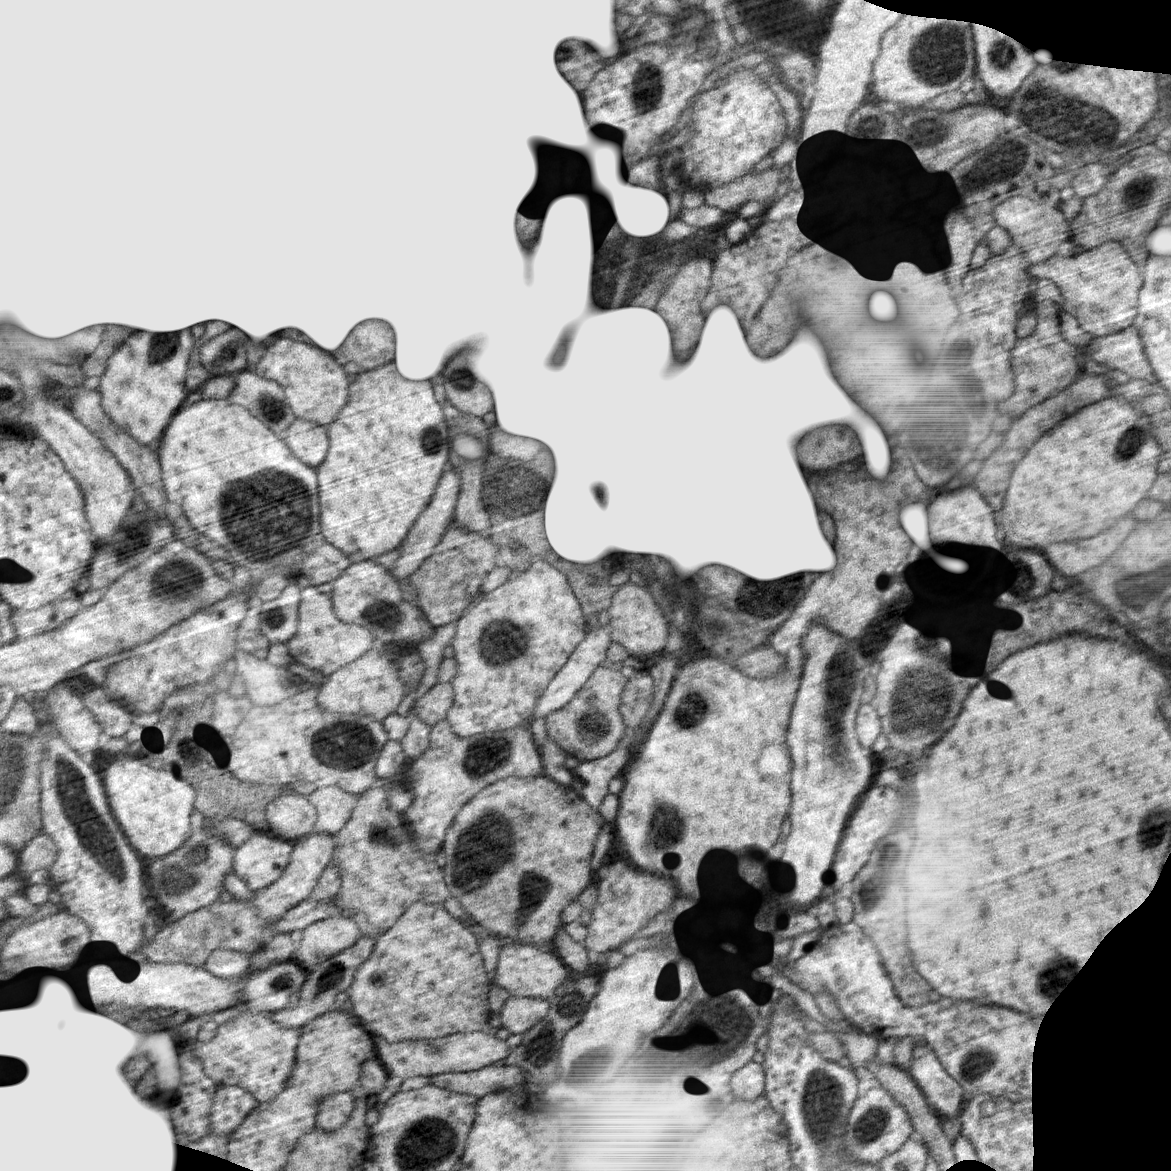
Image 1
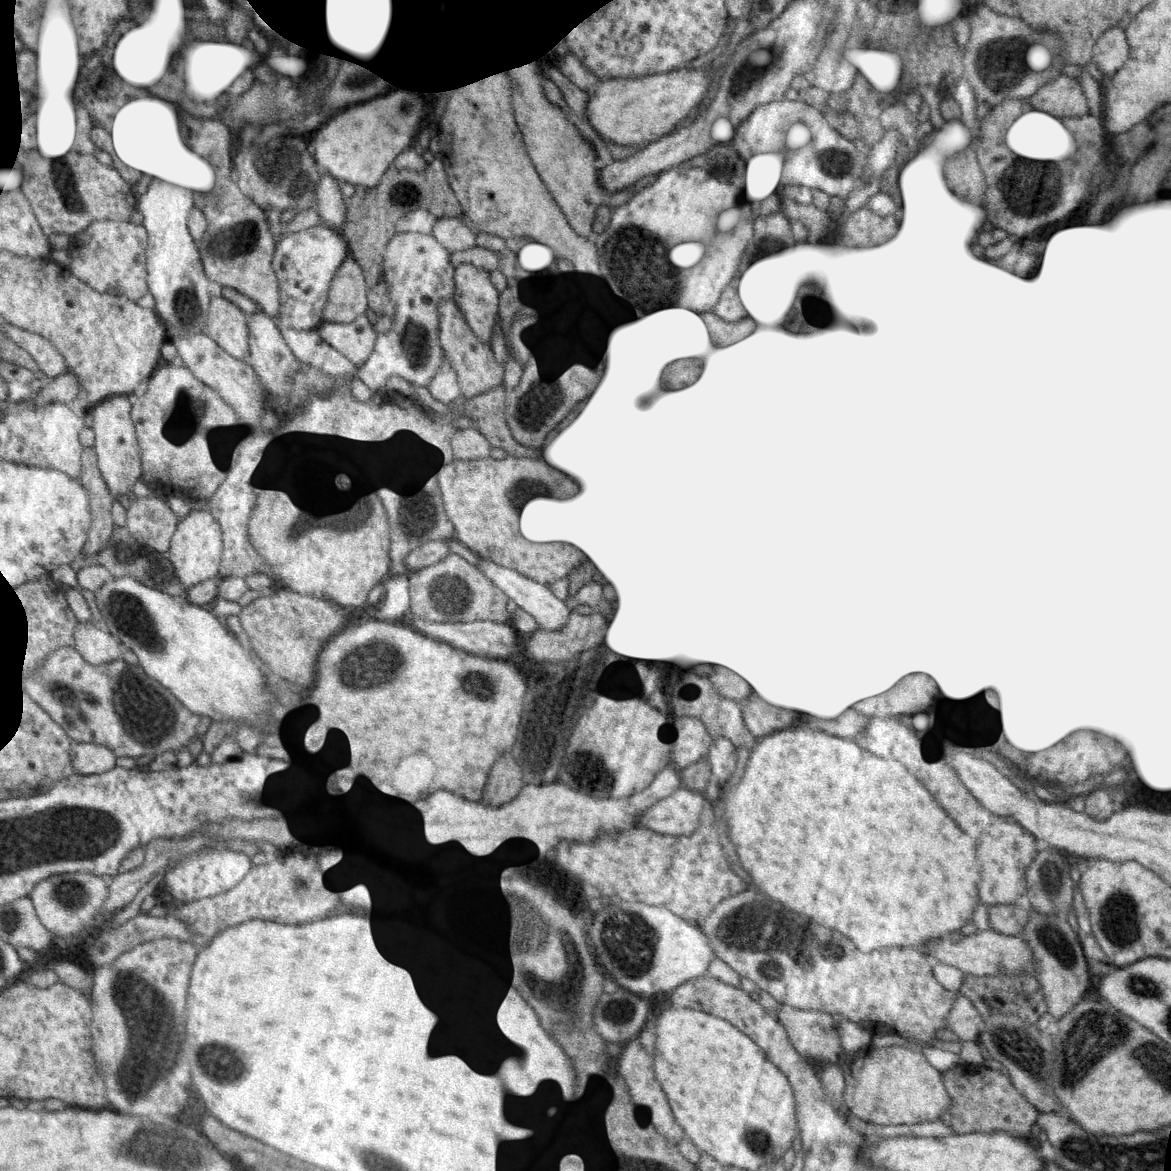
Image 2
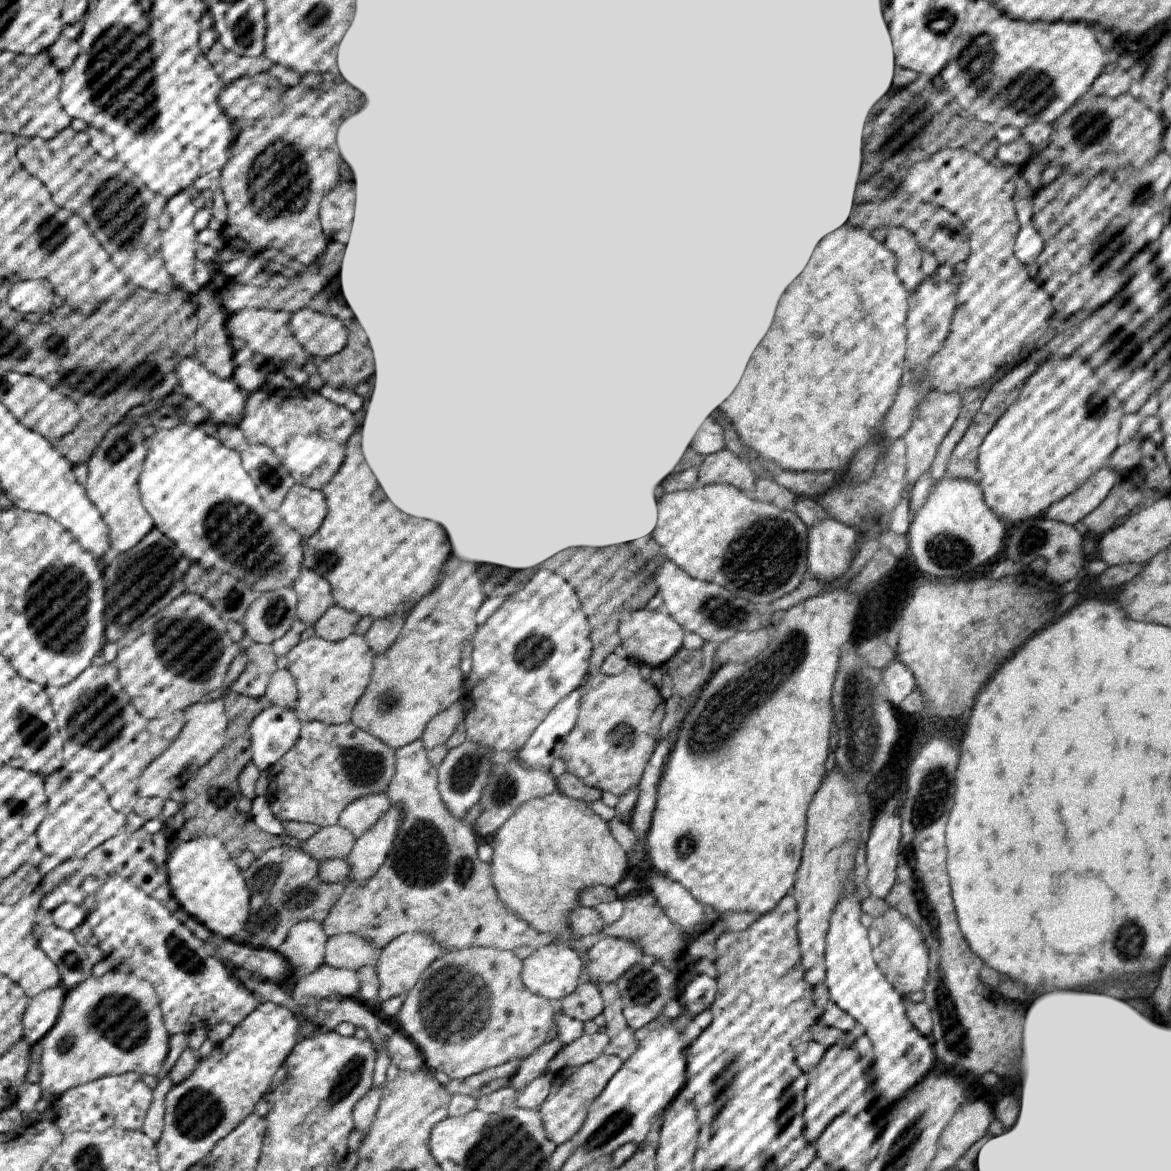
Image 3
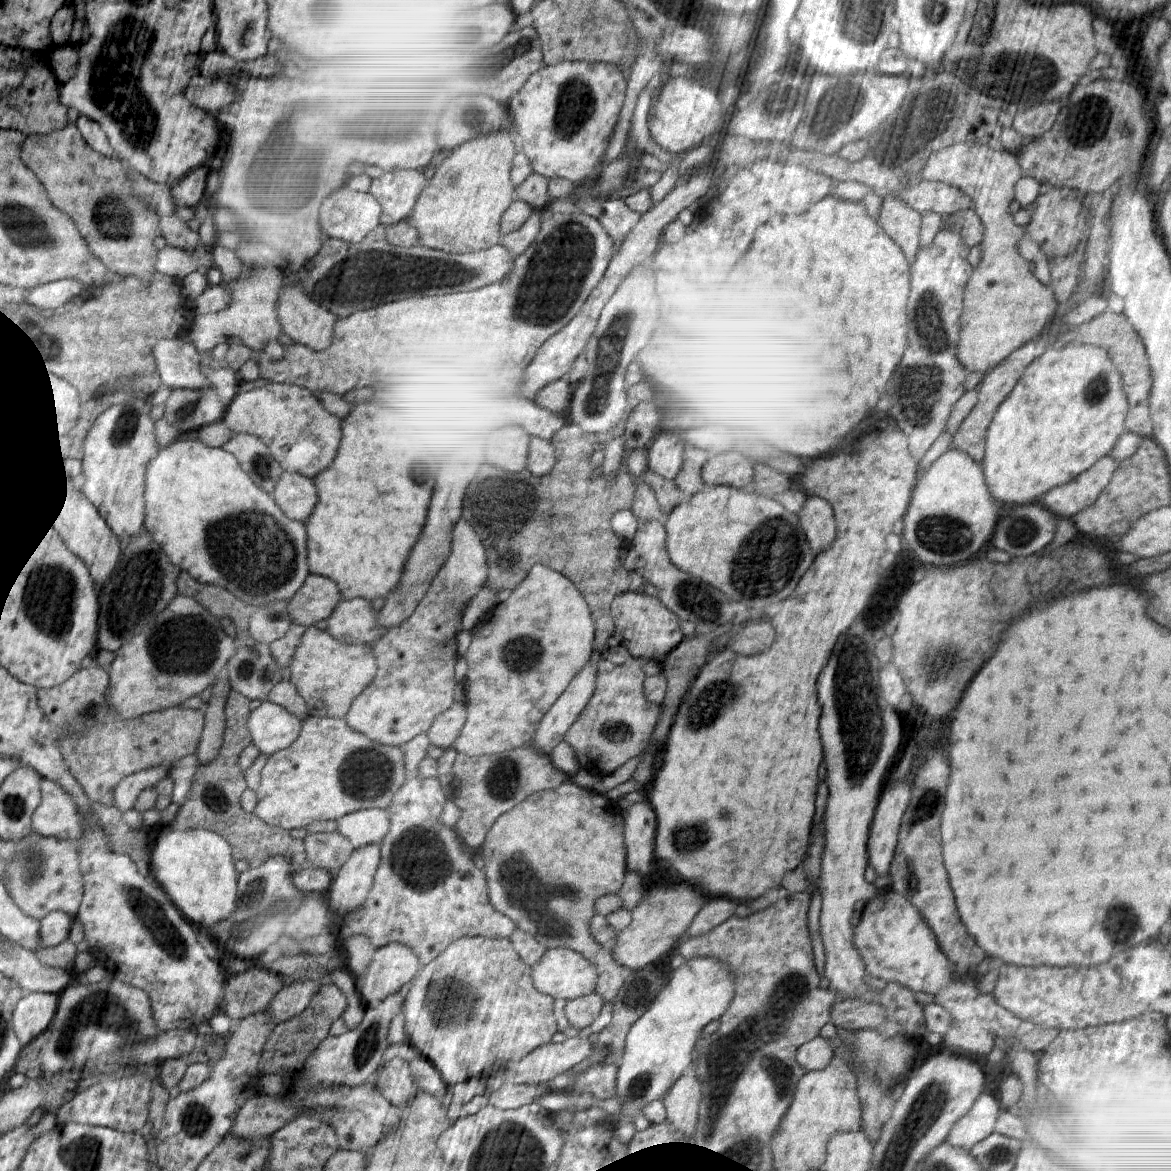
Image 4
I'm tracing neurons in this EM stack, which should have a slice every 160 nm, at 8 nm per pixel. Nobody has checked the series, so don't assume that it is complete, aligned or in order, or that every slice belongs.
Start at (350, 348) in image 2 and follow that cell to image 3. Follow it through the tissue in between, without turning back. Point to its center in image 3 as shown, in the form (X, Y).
(366, 813)

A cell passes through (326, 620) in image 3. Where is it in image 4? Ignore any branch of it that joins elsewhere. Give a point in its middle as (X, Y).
(356, 621)

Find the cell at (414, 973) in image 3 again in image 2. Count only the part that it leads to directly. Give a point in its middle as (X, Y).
(226, 324)

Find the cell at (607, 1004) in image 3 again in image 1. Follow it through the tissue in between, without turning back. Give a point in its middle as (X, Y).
(520, 855)

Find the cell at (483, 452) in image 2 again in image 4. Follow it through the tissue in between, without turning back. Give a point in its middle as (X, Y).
(445, 733)

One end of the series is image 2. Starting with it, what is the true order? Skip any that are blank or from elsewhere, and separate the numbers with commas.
2, 1, 4, 3

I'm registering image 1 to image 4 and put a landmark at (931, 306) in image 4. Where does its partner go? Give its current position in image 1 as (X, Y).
(966, 357)

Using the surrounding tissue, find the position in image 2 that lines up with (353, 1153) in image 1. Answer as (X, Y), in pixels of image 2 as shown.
(12, 367)

